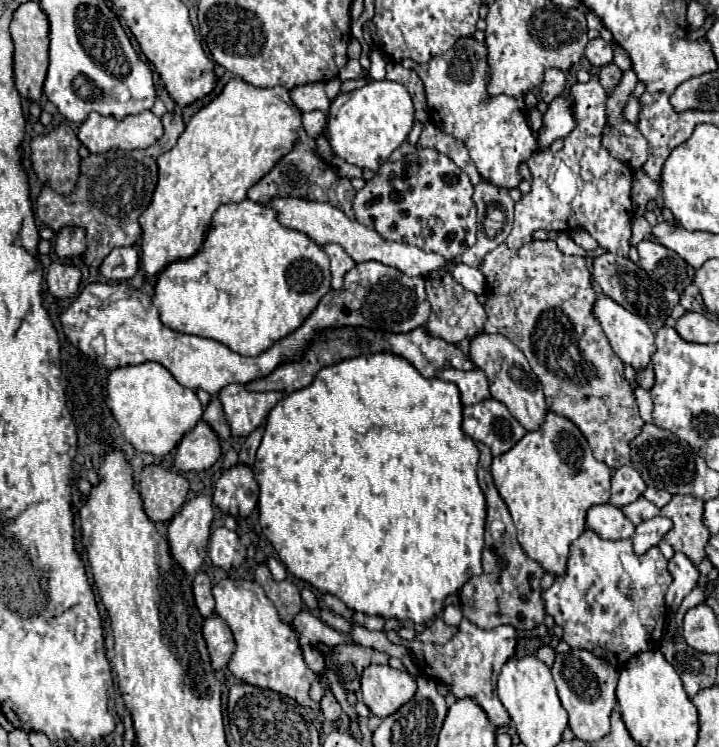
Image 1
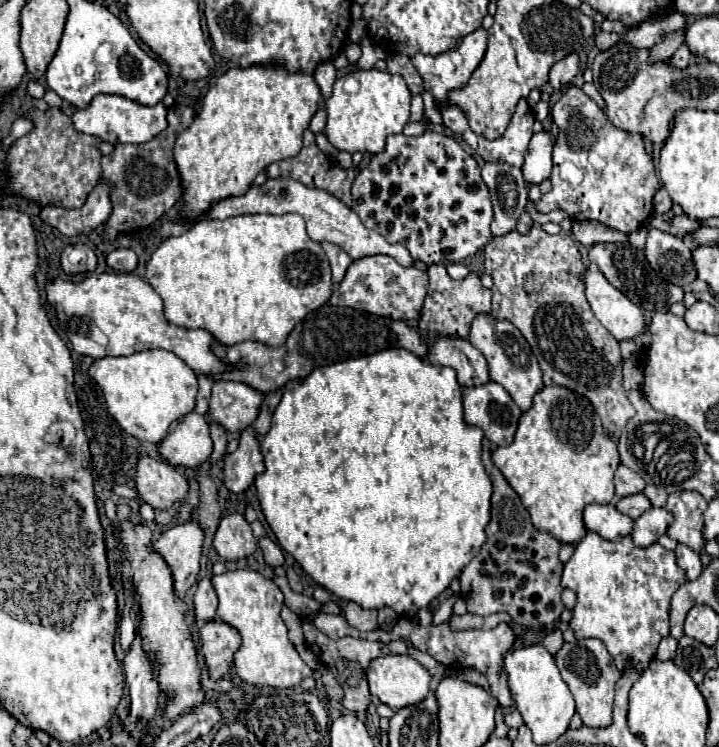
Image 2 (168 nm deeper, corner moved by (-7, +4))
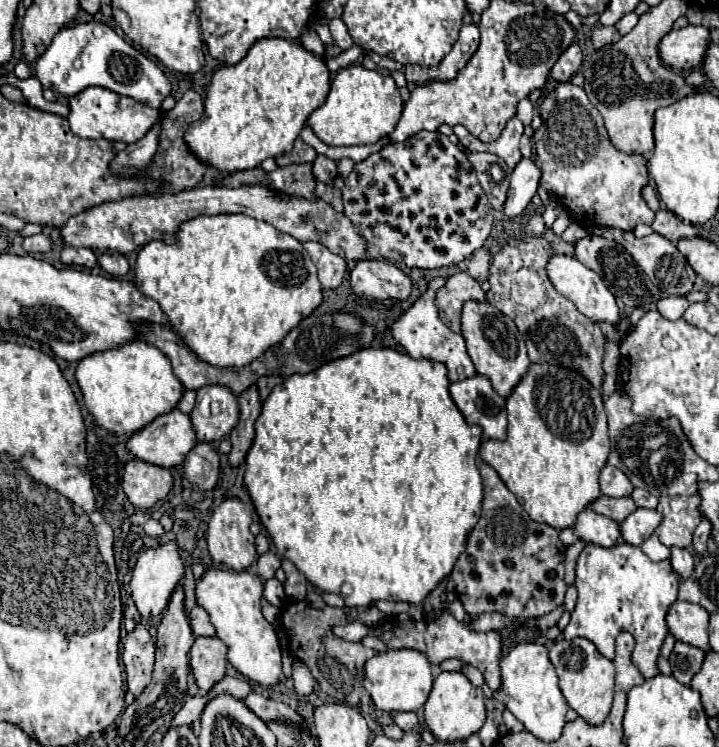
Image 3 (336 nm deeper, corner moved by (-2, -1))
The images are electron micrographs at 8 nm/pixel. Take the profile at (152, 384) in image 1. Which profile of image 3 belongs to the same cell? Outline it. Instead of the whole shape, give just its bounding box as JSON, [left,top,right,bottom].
[76,339,184,435]

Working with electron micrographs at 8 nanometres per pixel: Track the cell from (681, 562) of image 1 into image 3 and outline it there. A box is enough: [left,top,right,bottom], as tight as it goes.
[670,547,694,579]

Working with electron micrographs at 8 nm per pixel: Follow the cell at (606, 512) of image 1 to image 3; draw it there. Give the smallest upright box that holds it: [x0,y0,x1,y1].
[574,509,620,547]

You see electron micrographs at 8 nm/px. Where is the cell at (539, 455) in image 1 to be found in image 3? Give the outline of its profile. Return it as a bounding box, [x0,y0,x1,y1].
[480,363,610,531]

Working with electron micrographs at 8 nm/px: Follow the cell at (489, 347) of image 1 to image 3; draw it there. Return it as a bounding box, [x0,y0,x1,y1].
[462,299,530,397]

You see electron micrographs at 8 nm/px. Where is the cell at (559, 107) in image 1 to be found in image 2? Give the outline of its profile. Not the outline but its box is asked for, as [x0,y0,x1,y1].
[523,130,553,186]

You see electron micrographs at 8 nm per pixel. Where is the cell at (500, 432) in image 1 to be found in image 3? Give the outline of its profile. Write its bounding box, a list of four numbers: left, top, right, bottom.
[450,375,506,439]

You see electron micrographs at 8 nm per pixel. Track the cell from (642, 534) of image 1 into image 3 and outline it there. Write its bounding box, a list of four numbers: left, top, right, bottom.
[620,509,662,545]

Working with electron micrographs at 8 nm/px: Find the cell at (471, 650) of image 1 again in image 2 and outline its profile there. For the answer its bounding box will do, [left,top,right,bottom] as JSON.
[391,618,515,708]

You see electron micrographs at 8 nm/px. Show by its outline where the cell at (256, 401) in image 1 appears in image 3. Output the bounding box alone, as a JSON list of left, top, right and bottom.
[190,387,238,441]

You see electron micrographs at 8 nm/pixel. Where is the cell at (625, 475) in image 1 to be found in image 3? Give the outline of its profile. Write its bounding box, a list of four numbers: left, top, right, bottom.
[600,465,632,497]

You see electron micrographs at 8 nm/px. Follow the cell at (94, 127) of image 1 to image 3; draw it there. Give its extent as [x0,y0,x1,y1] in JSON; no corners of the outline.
[70,87,158,143]

